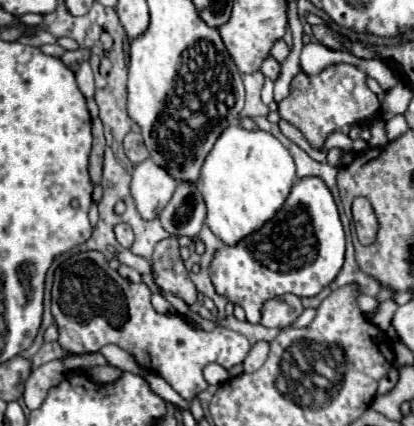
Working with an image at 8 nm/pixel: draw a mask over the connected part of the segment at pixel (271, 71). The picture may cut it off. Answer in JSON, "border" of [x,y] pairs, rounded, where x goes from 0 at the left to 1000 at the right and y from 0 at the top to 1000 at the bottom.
{"border":[[[645,131],[640,141],[635,141],[635,150],[630,150],[630,160],[626,160],[645,183],[655,183],[655,188],[664,188],[669,178],[674,178],[674,146],[664,141],[664,136],[655,136],[655,131]]]}

